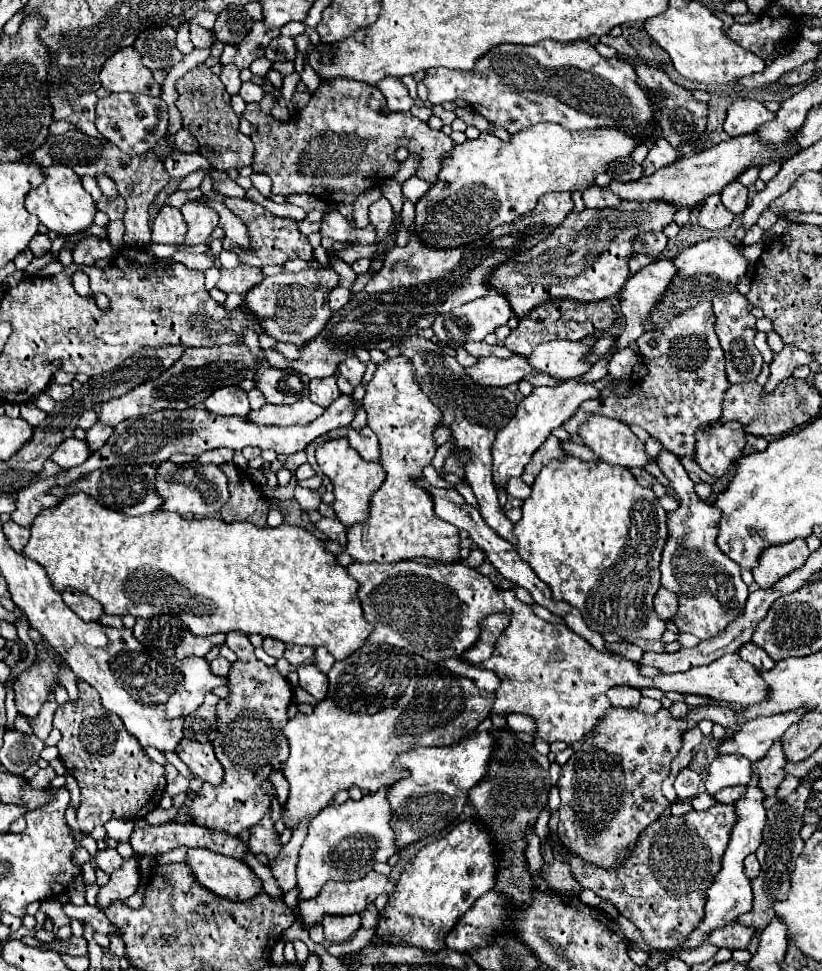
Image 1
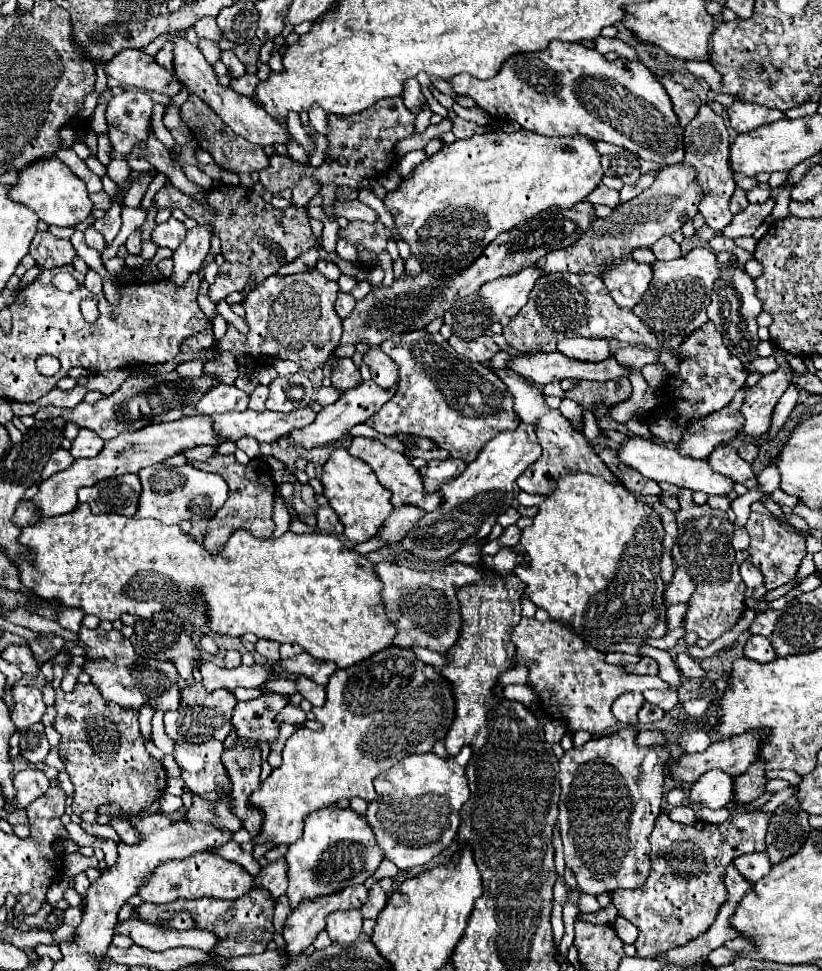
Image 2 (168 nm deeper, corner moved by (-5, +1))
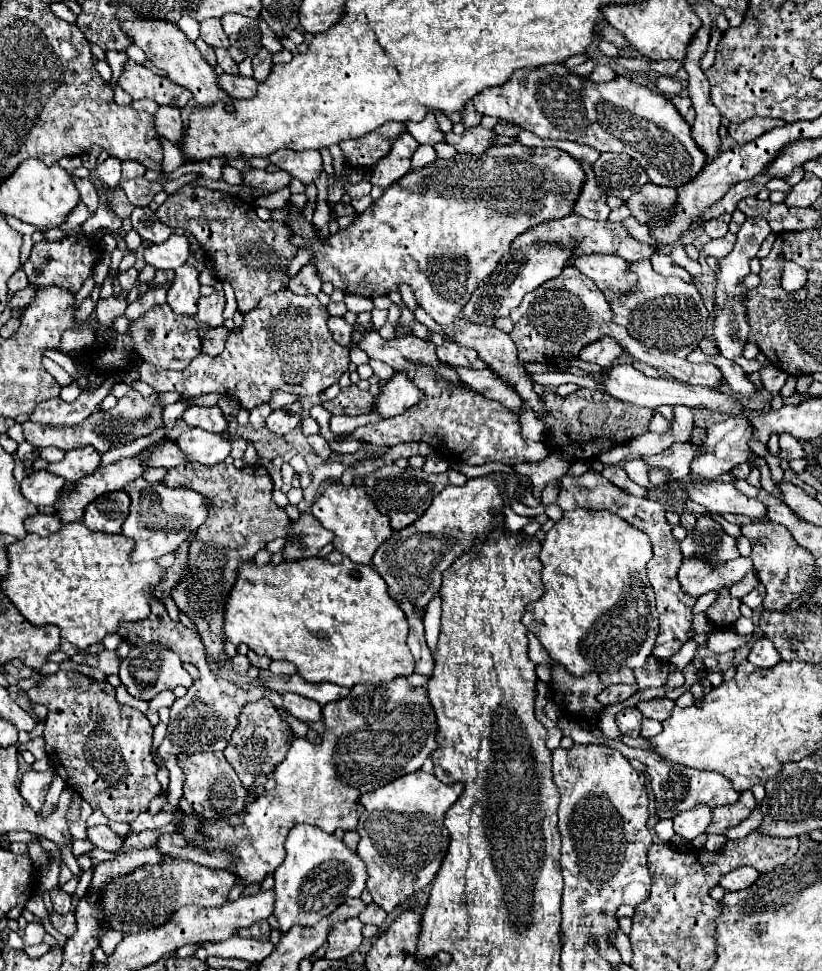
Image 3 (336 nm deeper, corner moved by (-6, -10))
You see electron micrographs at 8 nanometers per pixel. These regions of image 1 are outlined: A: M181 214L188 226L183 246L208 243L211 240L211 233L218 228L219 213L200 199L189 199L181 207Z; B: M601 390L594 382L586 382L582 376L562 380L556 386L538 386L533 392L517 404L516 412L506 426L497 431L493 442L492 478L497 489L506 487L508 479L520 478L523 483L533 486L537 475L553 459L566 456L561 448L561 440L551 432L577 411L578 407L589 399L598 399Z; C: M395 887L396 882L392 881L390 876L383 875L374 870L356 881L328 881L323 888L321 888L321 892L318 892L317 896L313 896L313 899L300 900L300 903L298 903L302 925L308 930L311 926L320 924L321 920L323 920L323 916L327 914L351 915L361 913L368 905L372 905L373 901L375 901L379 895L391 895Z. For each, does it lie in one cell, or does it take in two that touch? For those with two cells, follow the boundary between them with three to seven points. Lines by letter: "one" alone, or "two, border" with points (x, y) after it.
A: one
B: two, border (551, 436), (532, 453), (523, 467), (520, 478)
C: one

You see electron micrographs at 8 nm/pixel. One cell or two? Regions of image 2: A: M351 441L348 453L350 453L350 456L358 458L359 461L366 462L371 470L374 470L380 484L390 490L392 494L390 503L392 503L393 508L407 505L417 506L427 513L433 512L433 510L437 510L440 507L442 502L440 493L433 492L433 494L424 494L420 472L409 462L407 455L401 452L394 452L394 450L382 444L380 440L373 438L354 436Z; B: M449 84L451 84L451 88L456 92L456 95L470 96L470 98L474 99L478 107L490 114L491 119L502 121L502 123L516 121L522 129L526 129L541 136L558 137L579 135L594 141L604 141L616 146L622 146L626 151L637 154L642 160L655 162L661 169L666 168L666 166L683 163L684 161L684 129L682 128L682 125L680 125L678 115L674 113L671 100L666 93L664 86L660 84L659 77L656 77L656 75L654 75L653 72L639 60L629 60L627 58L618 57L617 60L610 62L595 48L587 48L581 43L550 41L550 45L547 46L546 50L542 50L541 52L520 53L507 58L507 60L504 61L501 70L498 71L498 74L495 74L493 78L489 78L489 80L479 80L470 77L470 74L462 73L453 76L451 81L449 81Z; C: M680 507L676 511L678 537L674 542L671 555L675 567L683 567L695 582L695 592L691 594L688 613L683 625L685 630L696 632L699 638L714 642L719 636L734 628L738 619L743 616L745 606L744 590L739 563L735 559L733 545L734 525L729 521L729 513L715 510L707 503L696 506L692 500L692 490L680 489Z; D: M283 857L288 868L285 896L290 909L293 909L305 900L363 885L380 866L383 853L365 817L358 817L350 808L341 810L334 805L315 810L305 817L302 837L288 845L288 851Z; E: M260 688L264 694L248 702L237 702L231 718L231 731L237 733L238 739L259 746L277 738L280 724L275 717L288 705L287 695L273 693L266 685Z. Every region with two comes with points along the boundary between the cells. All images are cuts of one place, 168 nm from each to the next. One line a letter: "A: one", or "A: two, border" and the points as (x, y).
A: one
B: one
C: one
D: one
E: one

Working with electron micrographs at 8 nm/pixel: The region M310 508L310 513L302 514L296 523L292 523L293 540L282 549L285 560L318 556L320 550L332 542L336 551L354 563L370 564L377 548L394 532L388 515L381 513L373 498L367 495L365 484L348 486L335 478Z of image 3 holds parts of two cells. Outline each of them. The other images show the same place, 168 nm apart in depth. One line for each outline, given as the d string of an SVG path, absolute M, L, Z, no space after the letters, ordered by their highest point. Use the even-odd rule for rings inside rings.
M335 478L310 508L310 514L313 514L325 529L334 533L332 543L335 550L349 557L354 563L370 564L377 548L394 532L388 515L381 513L373 498L367 495L365 484L348 486Z
M305 513L292 523L293 540L282 549L285 560L296 561L318 556L320 550L333 542L334 533L329 532L313 514Z

